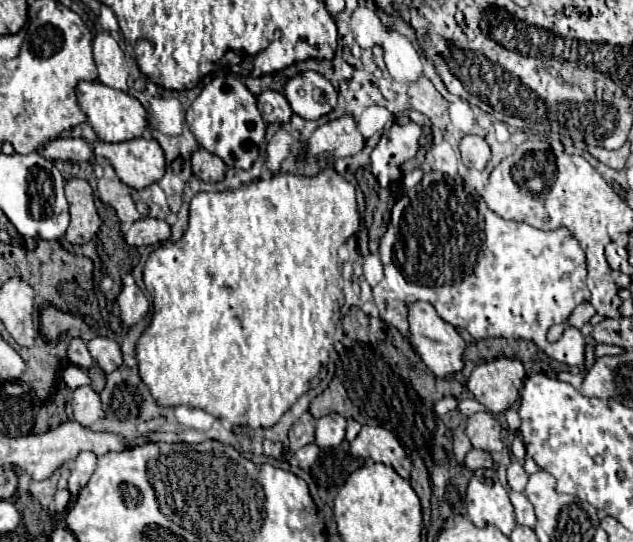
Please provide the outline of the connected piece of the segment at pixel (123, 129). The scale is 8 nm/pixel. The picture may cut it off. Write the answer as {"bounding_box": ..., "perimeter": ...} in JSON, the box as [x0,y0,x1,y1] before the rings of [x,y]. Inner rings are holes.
{"bounding_box":[76,82,148,142],"perimeter":[[[80,82],[76,88],[76,96],[80,108],[88,116],[88,124],[94,128],[102,142],[124,142],[144,136],[148,128],[148,112],[132,94],[108,88],[102,82]]]}

